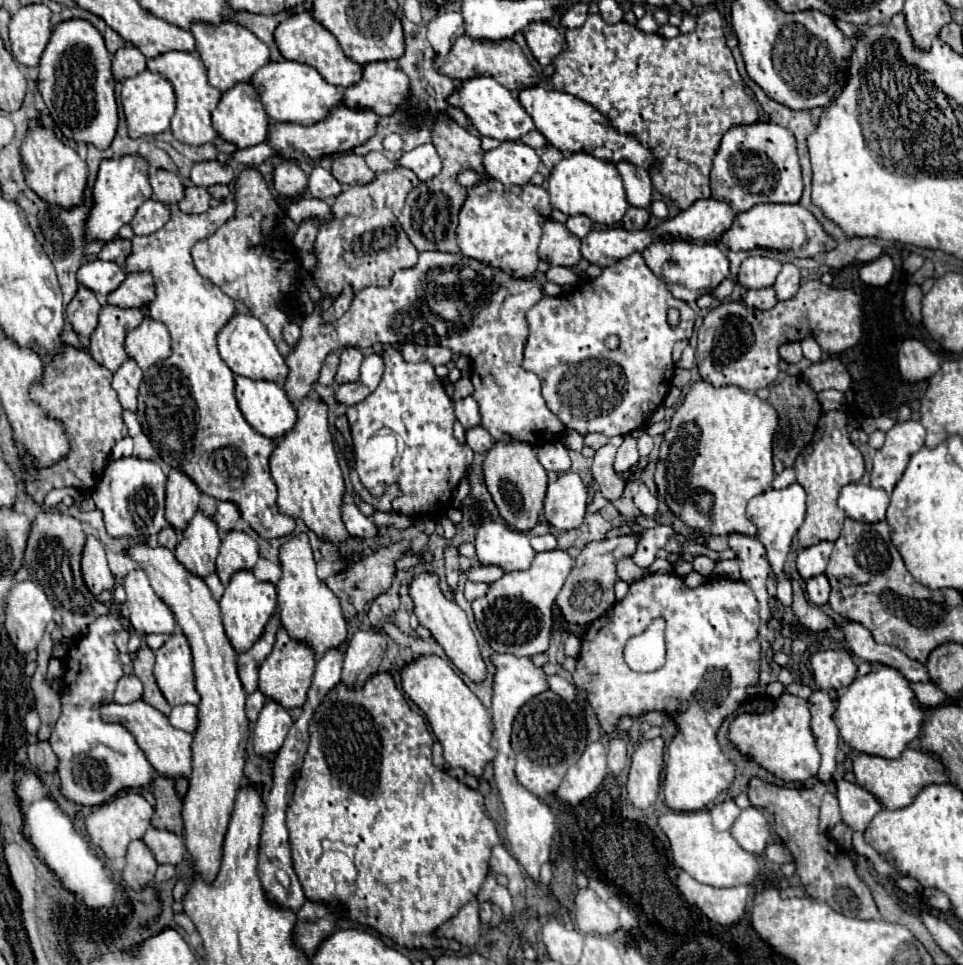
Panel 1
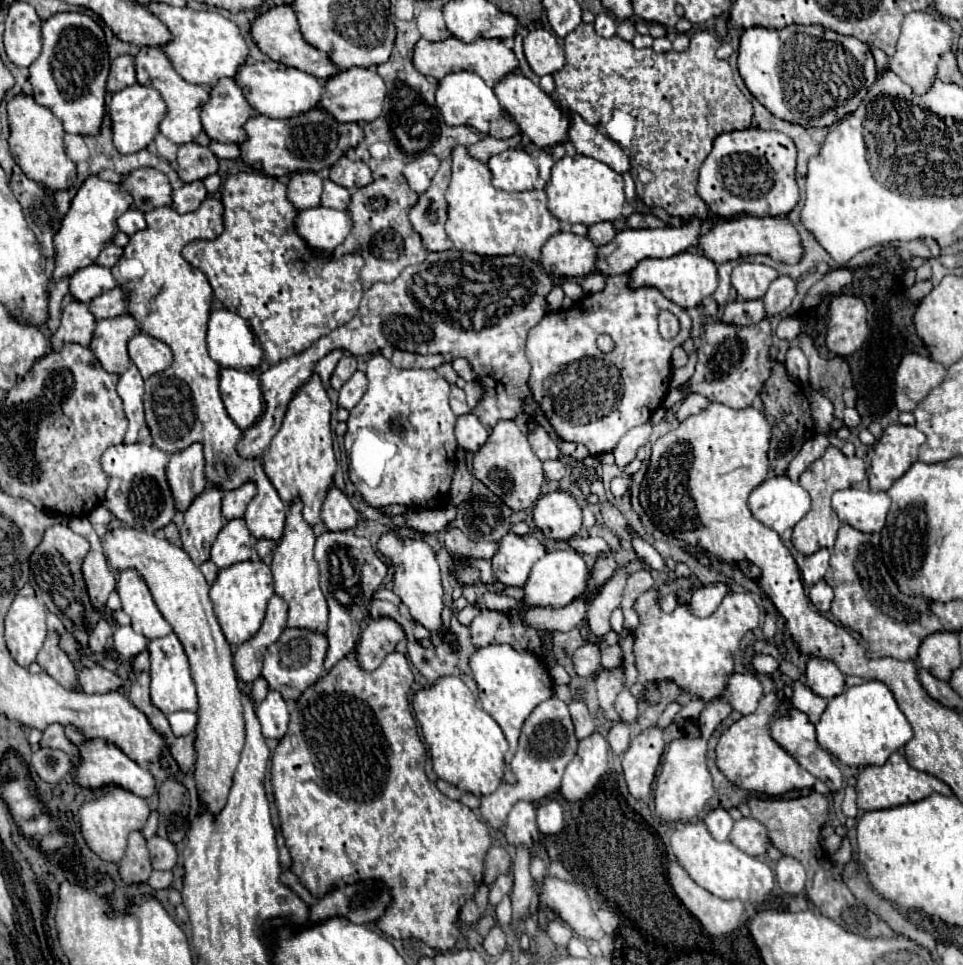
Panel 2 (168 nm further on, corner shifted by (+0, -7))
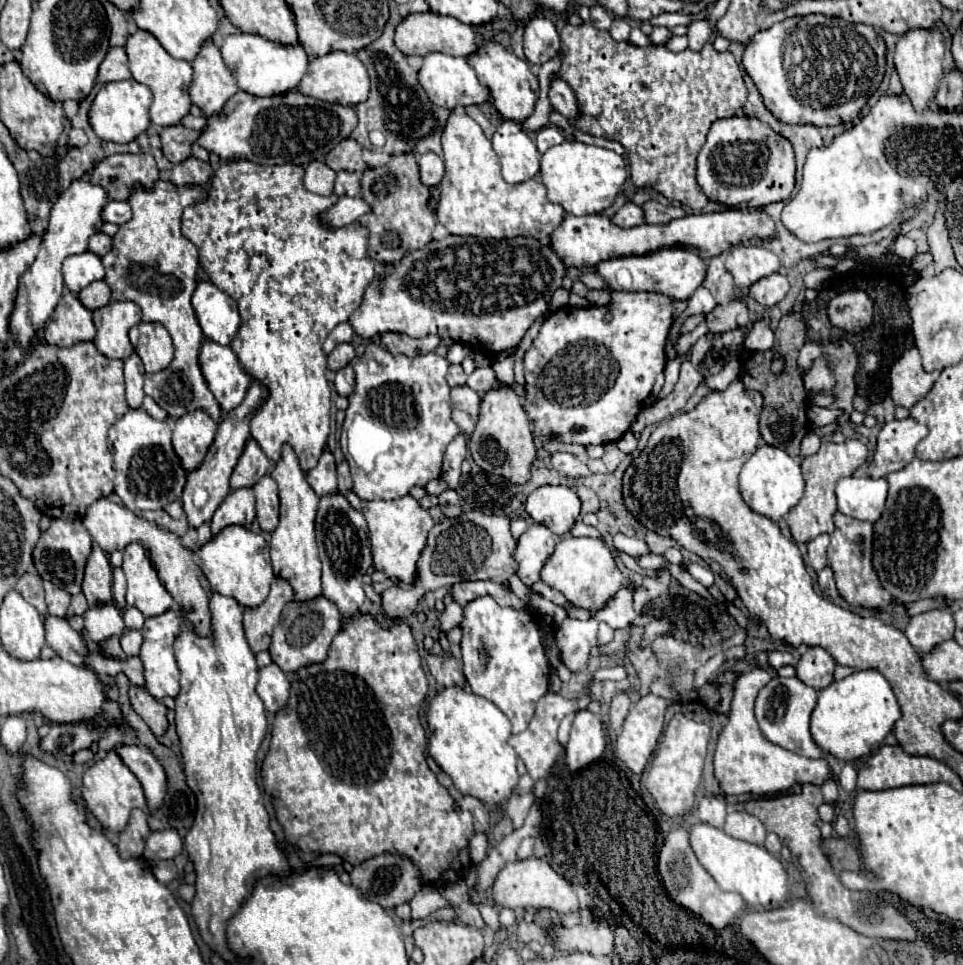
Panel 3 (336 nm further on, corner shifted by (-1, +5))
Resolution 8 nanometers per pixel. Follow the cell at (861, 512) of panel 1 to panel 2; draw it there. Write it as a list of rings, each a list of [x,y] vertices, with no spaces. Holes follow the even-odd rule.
[[[848,488],[832,496],[832,508],[838,518],[852,528],[860,532],[880,532],[890,508],[890,498],[886,492]]]

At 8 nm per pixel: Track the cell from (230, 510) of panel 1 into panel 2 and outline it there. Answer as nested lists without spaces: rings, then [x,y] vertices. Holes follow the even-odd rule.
[[[250,482],[238,490],[226,492],[222,498],[222,516],[226,520],[234,520],[234,518],[242,518],[246,512],[248,502],[254,498],[254,486],[250,486]]]

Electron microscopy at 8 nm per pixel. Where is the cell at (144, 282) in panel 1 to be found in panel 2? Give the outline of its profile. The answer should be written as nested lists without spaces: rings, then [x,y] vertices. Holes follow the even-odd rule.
[[[116,286],[114,290],[94,298],[90,302],[90,310],[92,314],[102,320],[102,318],[116,318],[116,316],[122,316],[128,312],[128,298],[124,294],[124,288]]]

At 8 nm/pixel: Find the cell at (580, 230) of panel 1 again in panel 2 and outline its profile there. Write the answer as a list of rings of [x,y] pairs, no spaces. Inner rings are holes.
[[[598,222],[598,224],[588,226],[586,238],[592,240],[596,246],[602,246],[602,244],[610,242],[614,238],[614,234],[616,234],[616,228],[610,222]]]

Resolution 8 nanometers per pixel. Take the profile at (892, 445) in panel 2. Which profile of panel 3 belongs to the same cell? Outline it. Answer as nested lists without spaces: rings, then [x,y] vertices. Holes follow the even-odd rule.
[[[913,418],[887,422],[879,436],[873,462],[869,464],[871,478],[883,478],[889,472],[905,468],[915,458],[915,446],[927,436],[927,426]]]

